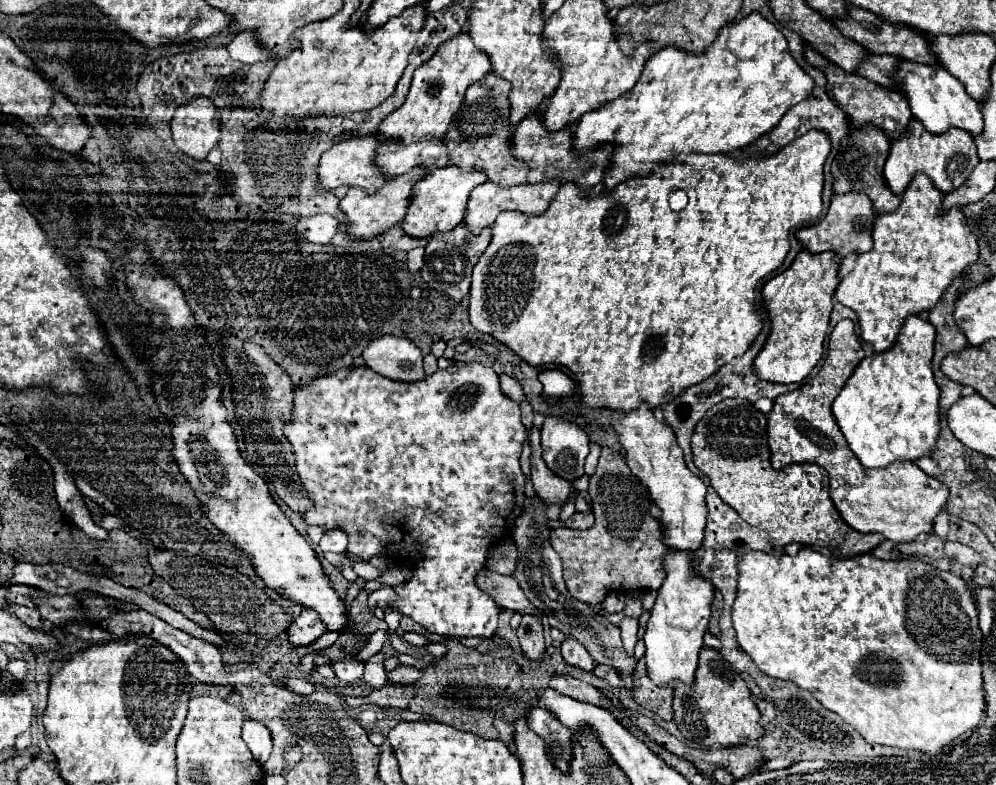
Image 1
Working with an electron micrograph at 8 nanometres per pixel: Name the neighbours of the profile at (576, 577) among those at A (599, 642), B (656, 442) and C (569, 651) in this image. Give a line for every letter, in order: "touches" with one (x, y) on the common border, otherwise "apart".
A: touches (562, 571)
B: touches (648, 495)
C: apart

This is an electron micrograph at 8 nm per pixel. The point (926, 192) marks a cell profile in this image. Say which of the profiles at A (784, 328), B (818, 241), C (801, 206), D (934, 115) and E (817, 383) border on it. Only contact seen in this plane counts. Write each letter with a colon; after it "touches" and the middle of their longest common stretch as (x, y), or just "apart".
A: touches (838, 281)
B: touches (871, 238)
C: apart
D: apart
E: touches (857, 332)

